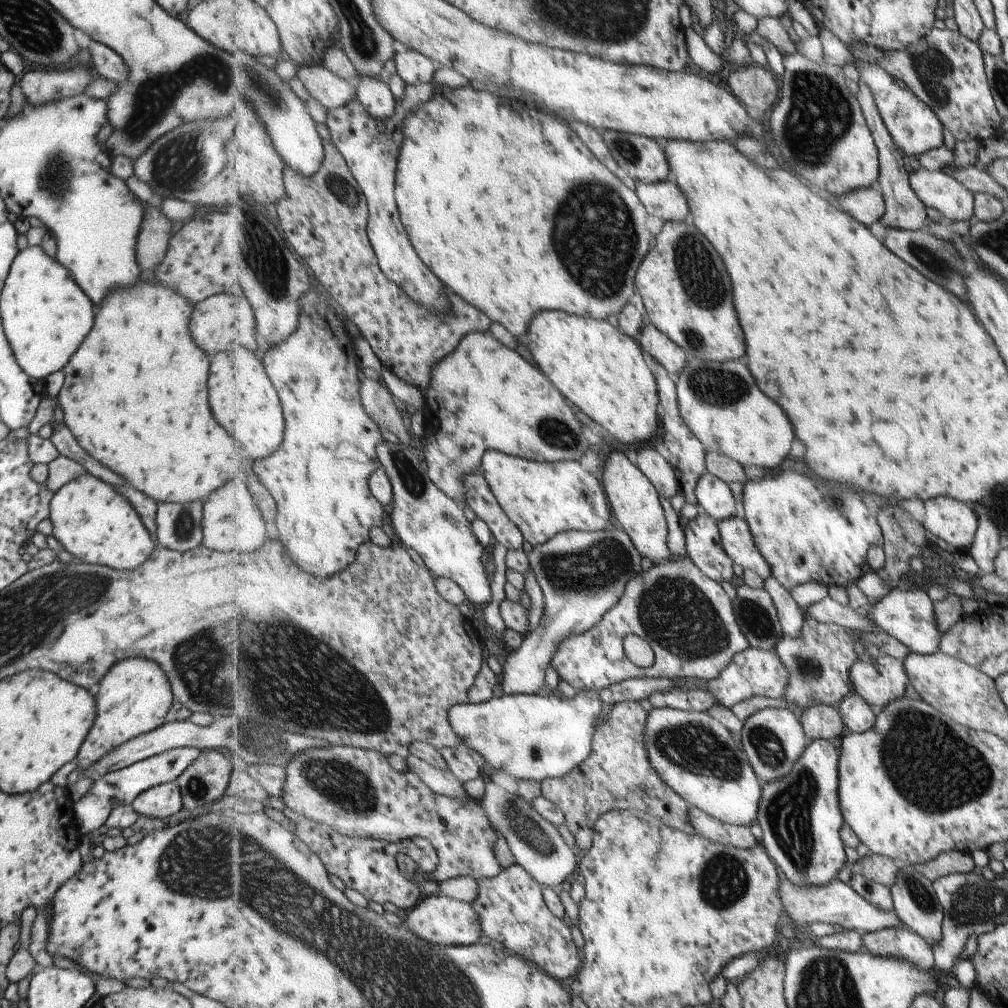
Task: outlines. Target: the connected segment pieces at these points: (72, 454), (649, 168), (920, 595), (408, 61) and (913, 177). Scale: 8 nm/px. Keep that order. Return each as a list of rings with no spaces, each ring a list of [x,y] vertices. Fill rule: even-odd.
[[[54,423],[52,428],[53,434],[49,436],[49,441],[55,446],[57,453],[73,461],[77,462],[83,467],[87,473],[99,478],[101,481],[109,483],[110,485],[129,486],[121,476],[113,474],[112,470],[100,465],[97,460],[89,456],[83,448],[81,448],[70,430],[64,423]]]
[[[603,131],[608,149],[636,183],[663,182],[672,175],[662,141],[621,131]]]
[[[901,586],[891,589],[888,596],[874,604],[867,612],[867,618],[877,626],[878,631],[899,640],[909,653],[930,654],[939,649],[941,634],[934,622],[933,604],[926,590],[922,587],[904,588]]]
[[[407,49],[398,52],[394,58],[397,72],[408,85],[420,85],[433,82],[437,68],[428,56],[419,51]]]
[[[920,168],[908,174],[908,180],[911,191],[923,202],[923,207],[937,210],[952,223],[974,220],[973,194],[949,174]]]

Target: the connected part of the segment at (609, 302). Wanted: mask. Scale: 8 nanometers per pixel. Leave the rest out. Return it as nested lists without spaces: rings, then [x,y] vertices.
[[[473,86],[447,87],[437,89],[434,98],[422,105],[404,123],[407,134],[407,146],[403,146],[403,162],[399,162],[399,206],[403,206],[403,224],[411,230],[411,240],[423,260],[439,280],[457,294],[463,294],[467,302],[479,306],[485,314],[491,314],[495,322],[507,326],[507,330],[515,336],[523,336],[533,320],[533,316],[545,308],[549,310],[567,310],[584,317],[596,319],[609,318],[611,314],[619,314],[623,307],[638,291],[638,270],[646,261],[647,254],[653,249],[656,236],[651,236],[647,226],[646,207],[635,190],[631,190],[625,182],[621,182],[616,174],[597,160],[587,144],[577,136],[569,126],[557,122],[555,117],[543,112],[533,112],[530,108],[521,108],[488,91],[475,90]]]

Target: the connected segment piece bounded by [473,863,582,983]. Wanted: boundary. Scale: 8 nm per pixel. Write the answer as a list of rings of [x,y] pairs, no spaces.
[[[518,863],[504,869],[499,876],[476,880],[477,900],[473,908],[479,914],[483,938],[504,945],[513,954],[535,962],[555,980],[570,983],[582,965],[582,953],[577,950],[568,921],[556,916],[544,900],[545,886],[535,880]]]

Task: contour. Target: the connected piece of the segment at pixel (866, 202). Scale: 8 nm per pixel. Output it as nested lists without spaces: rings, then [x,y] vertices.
[[[857,188],[843,196],[832,196],[839,206],[851,214],[853,218],[863,222],[865,226],[873,226],[875,222],[881,222],[886,216],[886,202],[882,198],[882,192],[873,188]]]

